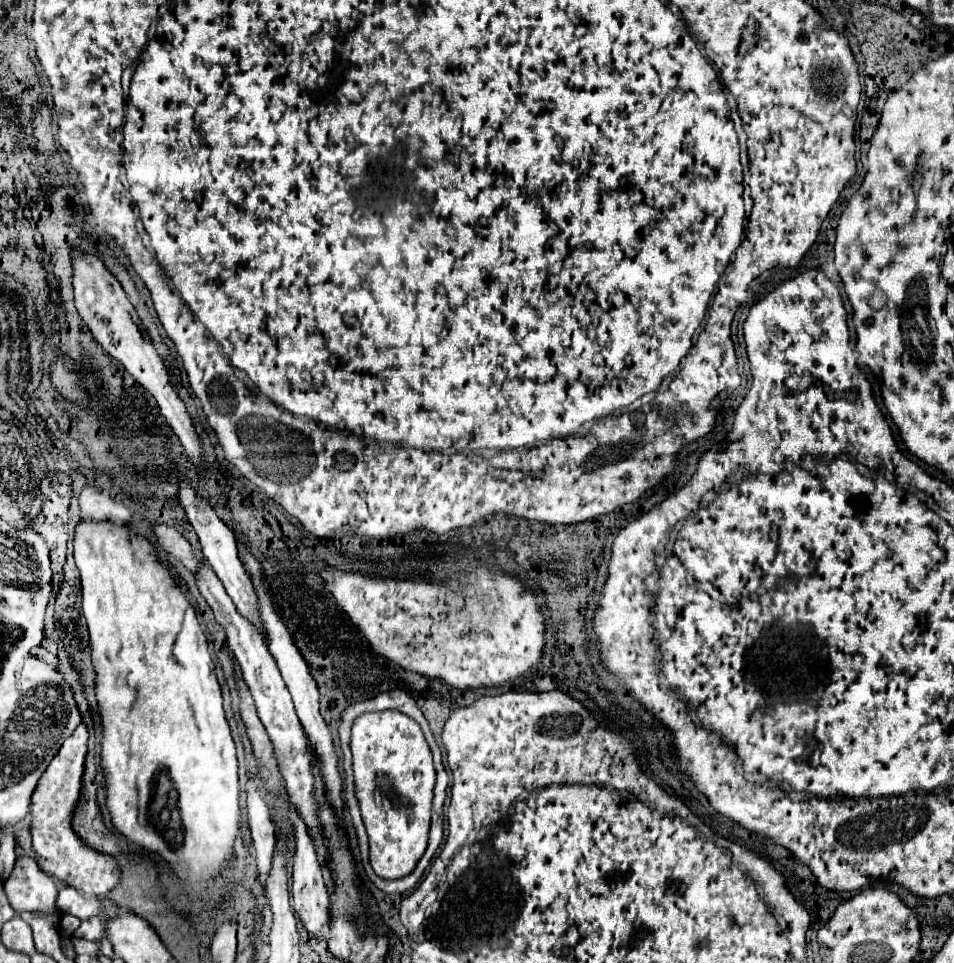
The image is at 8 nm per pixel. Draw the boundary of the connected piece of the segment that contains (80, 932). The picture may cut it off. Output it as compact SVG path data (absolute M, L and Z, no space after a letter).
M91 918L91 922L81 922L81 926L71 936L73 938L85 938L85 940L101 940L103 938L101 918Z

